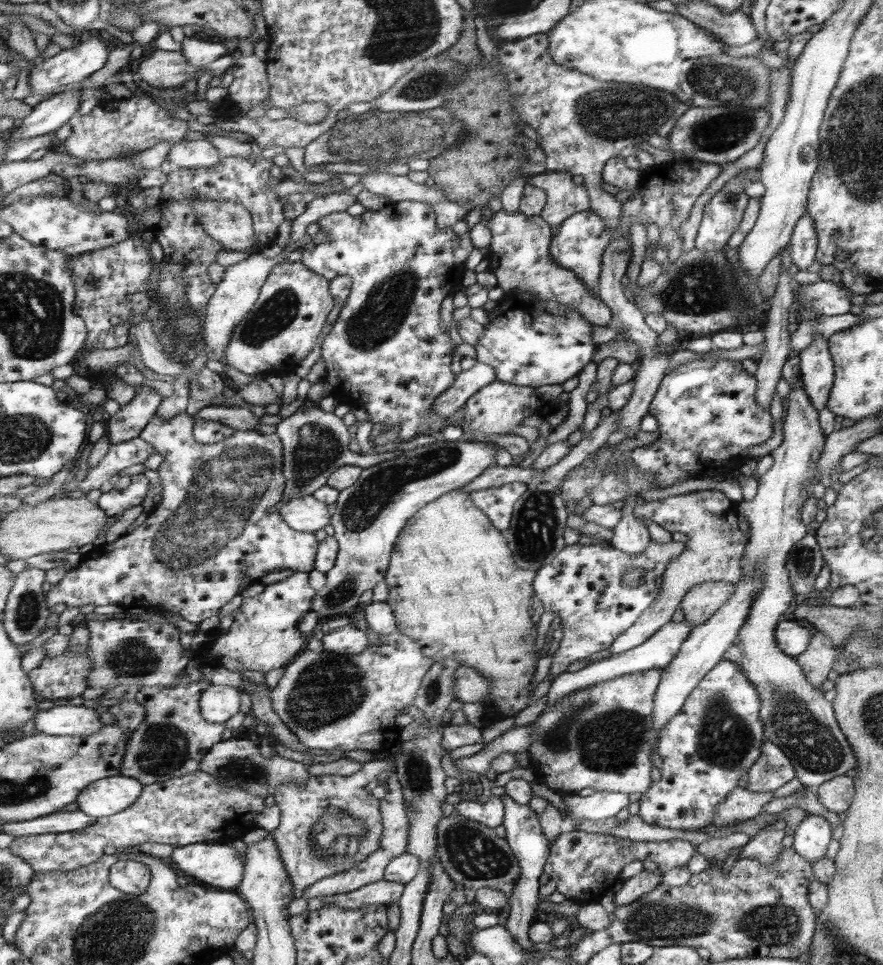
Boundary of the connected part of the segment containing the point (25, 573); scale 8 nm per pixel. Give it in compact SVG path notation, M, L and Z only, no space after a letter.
M25 568L17 574L13 587L7 596L7 603L3 612L2 620L5 623L5 631L18 648L27 646L36 637L42 634L50 608L45 606L45 593L42 584L46 582L46 571L41 568Z

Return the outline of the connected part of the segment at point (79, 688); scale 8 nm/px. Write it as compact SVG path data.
M86 622L76 624L72 634L69 636L70 647L64 651L64 655L52 659L44 658L38 668L27 673L30 675L34 690L44 700L53 702L62 699L70 700L81 696L86 689L90 688L88 674L94 670L94 663L90 661L89 654L90 637L90 628L88 628Z

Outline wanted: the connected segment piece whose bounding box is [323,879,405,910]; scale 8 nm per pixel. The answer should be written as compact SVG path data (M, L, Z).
M379 880L362 886L358 890L338 896L326 896L323 903L325 907L341 907L342 909L354 910L367 905L390 905L395 903L402 896L405 885Z

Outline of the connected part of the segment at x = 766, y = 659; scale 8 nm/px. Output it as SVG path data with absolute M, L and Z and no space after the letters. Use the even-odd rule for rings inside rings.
M798 356L789 358L781 370L781 376L791 385L791 391L786 399L788 410L782 419L784 439L770 453L774 457L774 465L758 478L756 496L738 503L737 514L740 512L744 516L751 534L747 537L745 555L741 560L743 576L759 570L763 583L752 599L743 629L738 632L734 644L728 646L724 659L737 663L756 688L760 700L759 719L763 722L766 740L777 744L788 756L796 778L803 786L815 789L834 776L846 775L849 770L856 771L858 760L835 719L832 702L826 700L821 689L808 682L795 658L784 654L774 638L777 624L785 618L784 614L790 610L794 598L798 598L789 579L787 556L807 533L807 524L801 517L805 494L809 490L807 480L815 478L826 489L832 482L829 474L818 472L815 476L815 466L827 436L820 427L819 412L811 405L803 389L799 363Z

